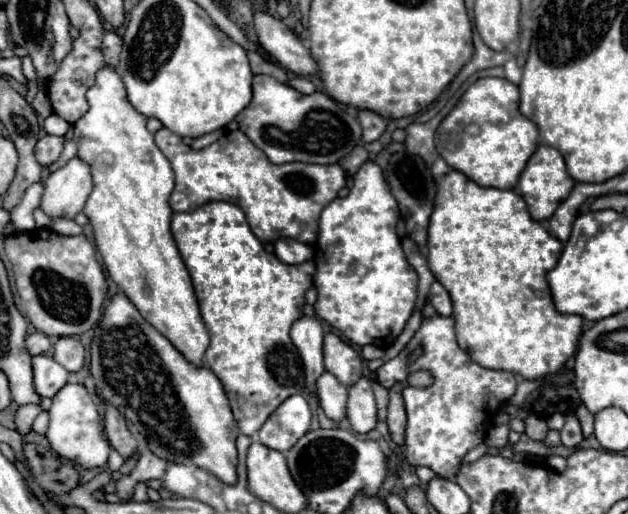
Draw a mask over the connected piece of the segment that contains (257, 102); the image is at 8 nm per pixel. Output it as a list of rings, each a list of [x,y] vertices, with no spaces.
[[[265,74],[253,76],[253,100],[237,114],[237,122],[247,138],[263,150],[273,164],[335,164],[361,142],[359,122],[327,94],[315,92],[305,96]]]

